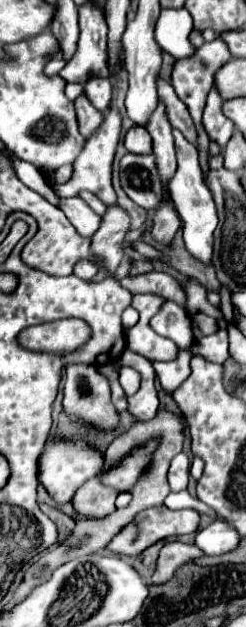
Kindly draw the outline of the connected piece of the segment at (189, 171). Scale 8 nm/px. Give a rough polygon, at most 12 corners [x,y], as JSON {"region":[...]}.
{"region":[[174,129],[178,169],[170,181],[184,245],[212,265],[218,223],[198,151]]}

